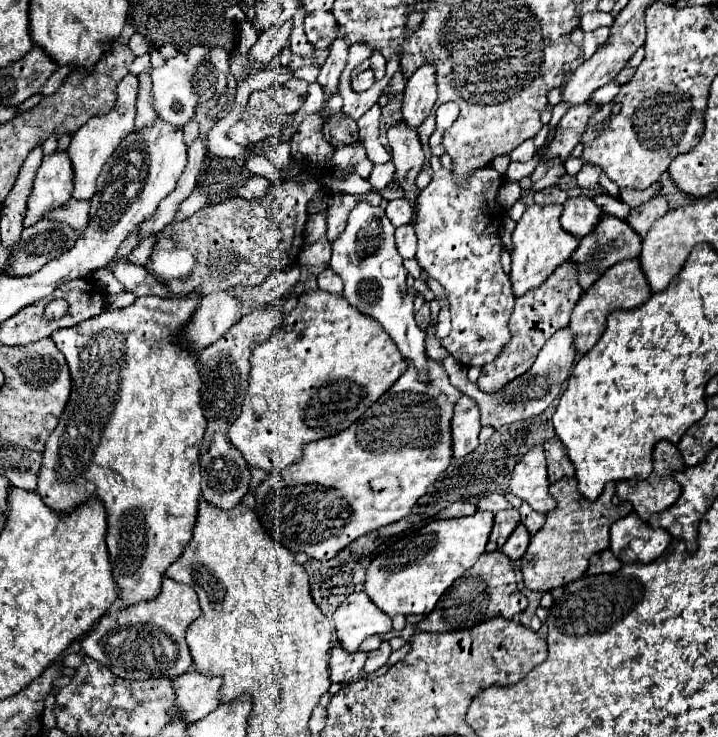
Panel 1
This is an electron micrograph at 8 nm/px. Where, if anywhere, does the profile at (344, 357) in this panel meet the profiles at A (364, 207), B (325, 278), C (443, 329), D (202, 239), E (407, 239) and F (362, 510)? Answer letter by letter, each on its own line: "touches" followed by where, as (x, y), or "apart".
A: touches (378, 323)
B: touches (329, 292)
C: apart
D: apart
E: apart
F: touches (342, 430)

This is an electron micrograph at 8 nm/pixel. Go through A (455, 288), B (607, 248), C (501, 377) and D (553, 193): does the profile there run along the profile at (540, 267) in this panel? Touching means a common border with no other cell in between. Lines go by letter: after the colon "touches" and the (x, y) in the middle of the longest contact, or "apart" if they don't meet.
A: touches (511, 287)
B: touches (575, 249)
C: touches (545, 279)
D: touches (548, 204)

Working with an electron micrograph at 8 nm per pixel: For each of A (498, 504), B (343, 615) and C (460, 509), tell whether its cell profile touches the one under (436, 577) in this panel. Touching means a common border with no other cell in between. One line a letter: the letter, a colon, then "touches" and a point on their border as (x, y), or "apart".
A: touches (486, 510)
B: touches (377, 605)
C: touches (455, 517)

